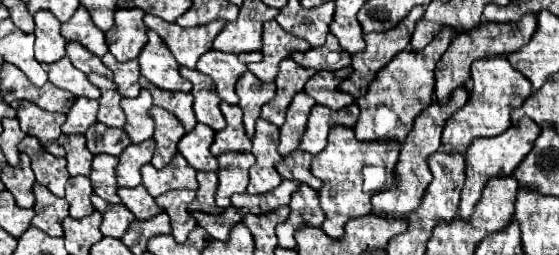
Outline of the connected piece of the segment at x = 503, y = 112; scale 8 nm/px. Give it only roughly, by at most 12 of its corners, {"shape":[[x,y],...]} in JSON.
{"shape":[[507,56],[471,66],[471,94],[443,128],[443,152],[511,128],[533,92]]}

